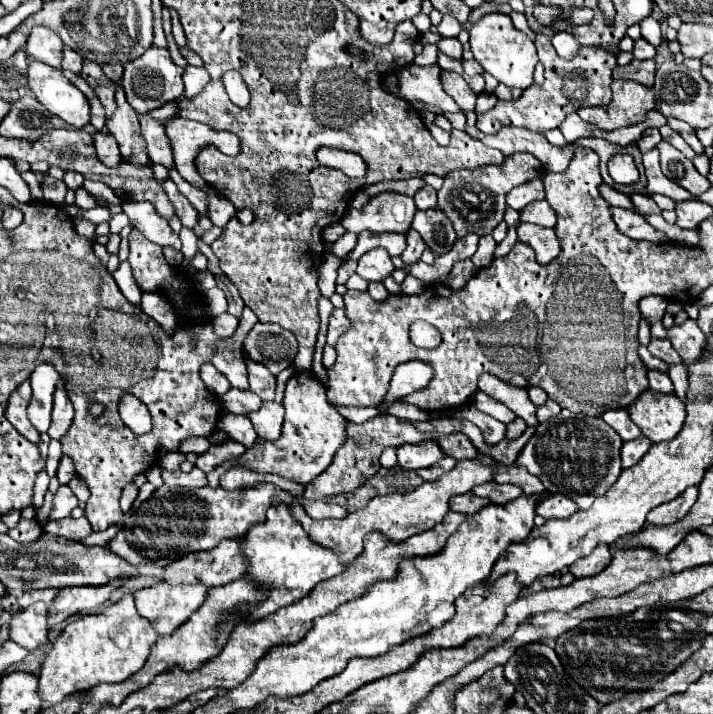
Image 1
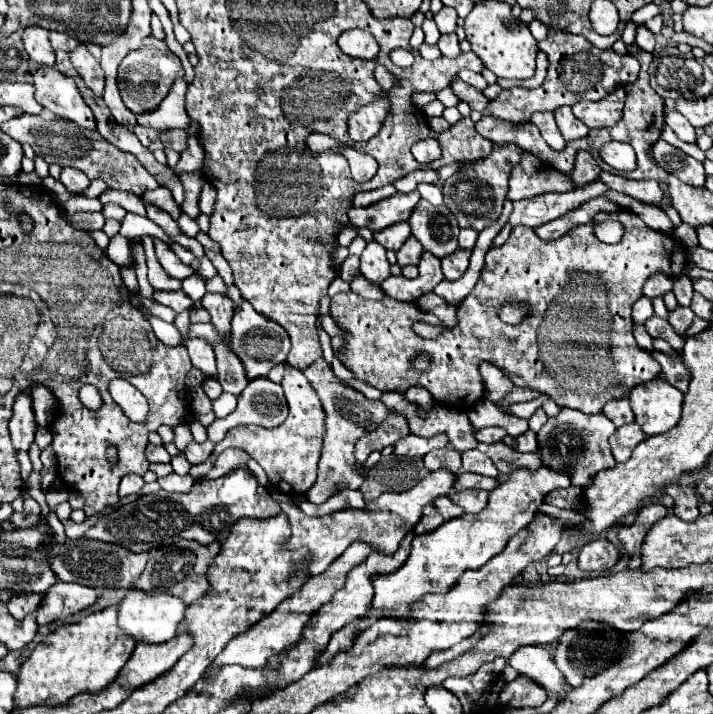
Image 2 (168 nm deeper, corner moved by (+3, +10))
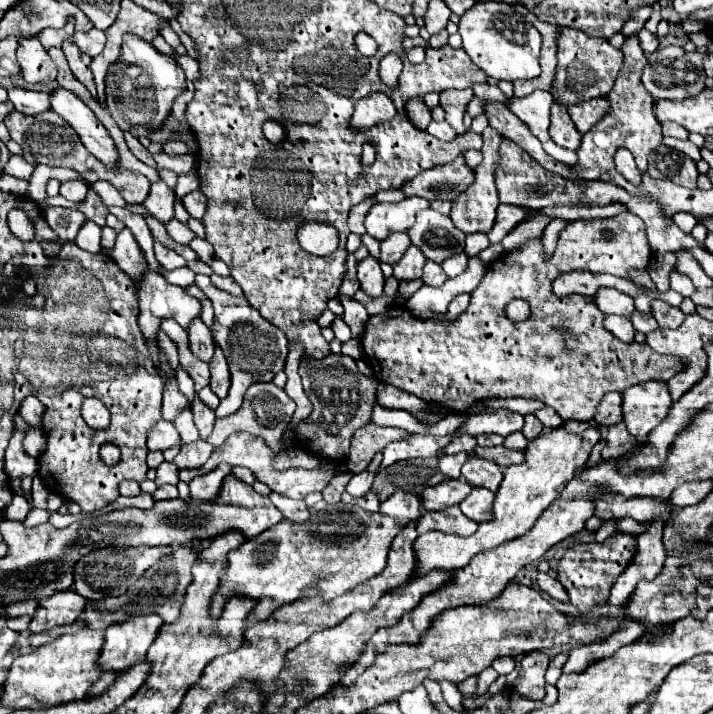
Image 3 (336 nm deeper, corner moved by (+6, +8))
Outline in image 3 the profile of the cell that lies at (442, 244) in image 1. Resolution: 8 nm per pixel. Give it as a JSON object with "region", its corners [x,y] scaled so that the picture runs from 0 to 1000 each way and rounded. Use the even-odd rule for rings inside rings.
{"region":[[[606,291],[586,297],[583,314],[572,322],[572,331],[600,364],[614,370],[651,353],[651,328],[631,311],[628,303]]]}

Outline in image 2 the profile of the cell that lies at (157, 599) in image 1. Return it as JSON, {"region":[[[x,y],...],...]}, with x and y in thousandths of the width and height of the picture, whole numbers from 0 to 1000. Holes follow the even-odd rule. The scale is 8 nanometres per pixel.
{"region":[[[181,824],[173,843],[167,846],[167,874],[192,899],[223,902],[223,899],[240,896],[248,888],[248,877],[257,871],[259,854],[262,854],[262,846],[237,829],[226,829],[226,826],[203,829],[198,824]]]}

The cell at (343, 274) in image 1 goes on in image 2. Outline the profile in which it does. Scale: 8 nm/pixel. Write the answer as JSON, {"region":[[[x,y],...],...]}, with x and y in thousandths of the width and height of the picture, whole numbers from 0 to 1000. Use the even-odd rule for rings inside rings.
{"region":[[[489,359],[489,361],[478,370],[478,384],[475,384],[475,387],[478,387],[484,395],[492,395],[498,387],[504,387],[501,370],[504,370],[504,359]]]}

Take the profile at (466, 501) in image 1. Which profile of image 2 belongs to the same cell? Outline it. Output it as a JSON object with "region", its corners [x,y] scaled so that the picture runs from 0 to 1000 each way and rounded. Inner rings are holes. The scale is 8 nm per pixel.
{"region":[[[647,686],[647,689],[635,689],[630,697],[635,706],[647,709],[652,717],[675,717],[683,706],[683,695],[686,689],[680,686]]]}

